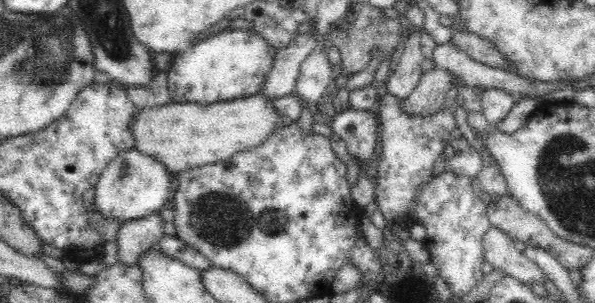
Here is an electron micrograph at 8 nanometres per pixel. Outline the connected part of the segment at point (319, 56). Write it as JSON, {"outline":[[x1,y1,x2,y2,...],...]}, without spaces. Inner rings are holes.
{"outline":[[321,47,314,49,302,62,296,78,295,91,307,103,320,103,325,99,330,84,332,67]]}

